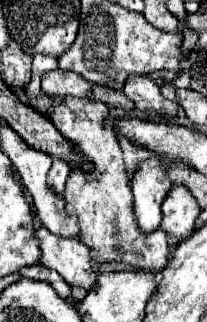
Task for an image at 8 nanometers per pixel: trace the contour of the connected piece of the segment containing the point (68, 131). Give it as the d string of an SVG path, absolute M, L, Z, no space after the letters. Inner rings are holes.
M52 97L52 105L50 105L46 117L96 167L92 173L84 173L82 169L72 169L72 173L68 177L68 183L66 183L66 191L64 191L66 211L74 213L74 217L78 217L78 225L80 225L78 241L82 241L86 247L90 247L90 253L94 253L94 265L100 267L102 263L108 263L108 261L120 261L120 263L134 265L136 269L148 269L148 271L160 273L168 263L166 233L162 233L162 229L156 229L154 233L142 233L138 229L138 223L134 221L134 201L132 201L130 177L126 173L126 165L124 165L124 159L122 159L118 139L112 131L112 119L108 115L108 107L102 101L96 101L96 99Z

